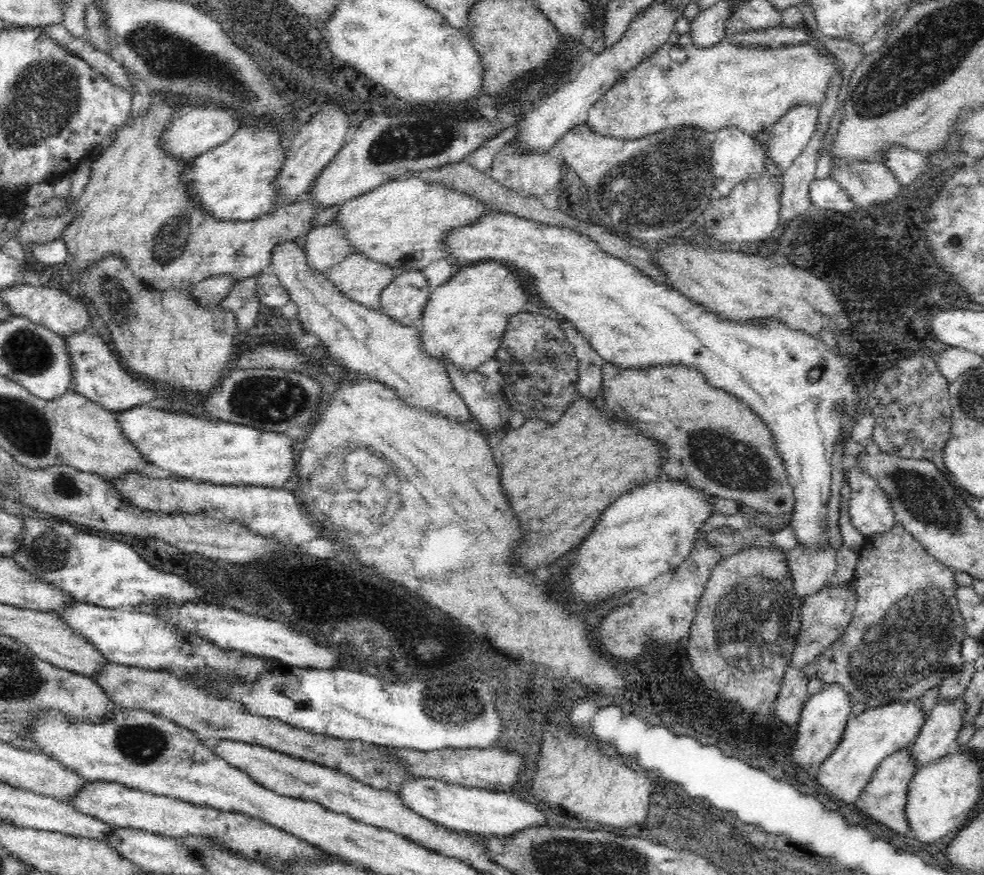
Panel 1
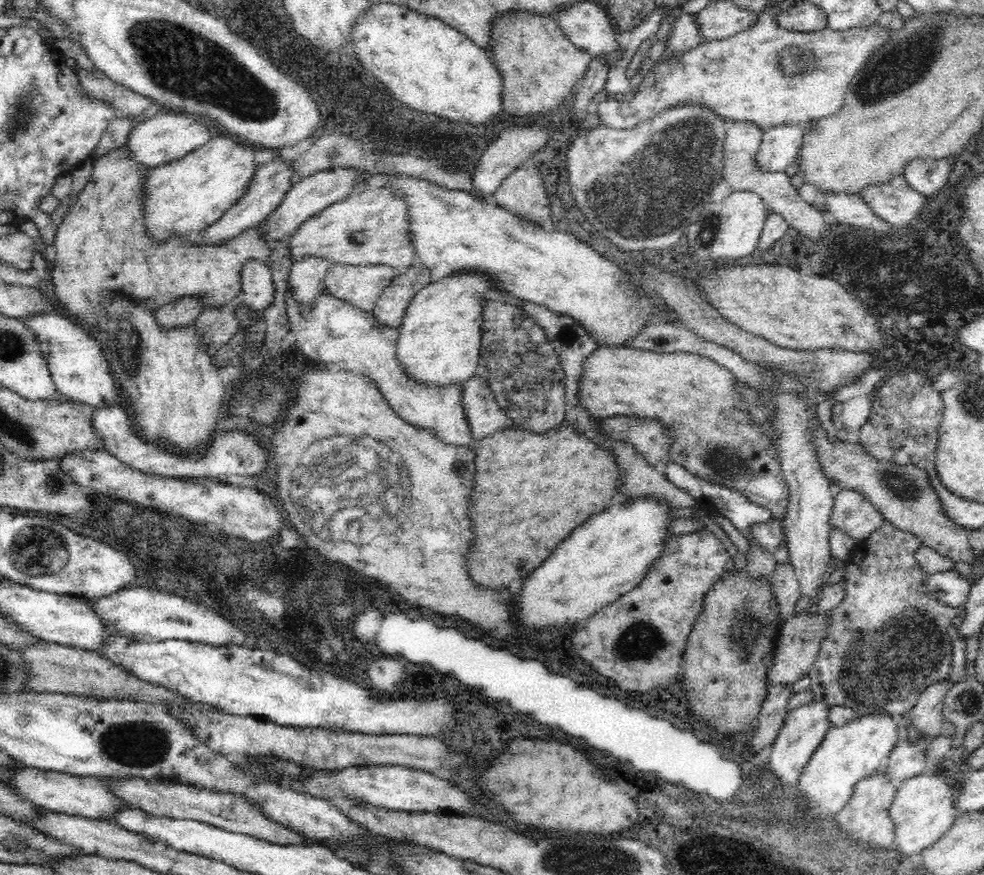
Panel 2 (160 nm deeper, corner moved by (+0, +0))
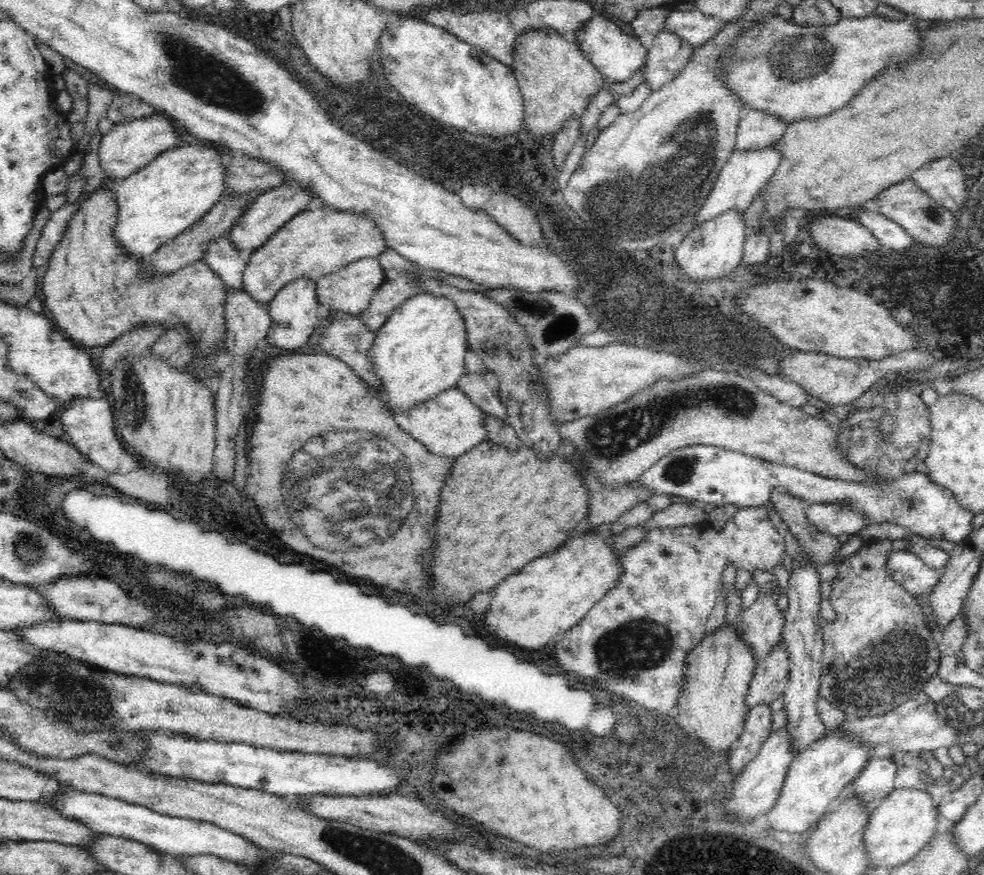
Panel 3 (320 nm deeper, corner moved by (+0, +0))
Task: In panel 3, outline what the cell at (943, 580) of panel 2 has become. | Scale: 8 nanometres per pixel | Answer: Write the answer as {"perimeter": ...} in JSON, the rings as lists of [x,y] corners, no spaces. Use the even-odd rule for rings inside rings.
{"perimeter":[[[890,549],[886,571],[893,582],[902,586],[908,593],[928,596],[941,578],[941,572],[929,568],[922,560],[905,549]]]}

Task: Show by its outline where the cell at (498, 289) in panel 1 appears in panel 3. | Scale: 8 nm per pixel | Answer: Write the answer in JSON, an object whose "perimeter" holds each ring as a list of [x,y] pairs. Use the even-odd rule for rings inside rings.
{"perimeter":[[[418,292],[396,306],[386,322],[375,331],[368,361],[378,377],[378,386],[366,382],[368,389],[376,393],[388,411],[408,411],[444,390],[456,387],[456,382],[466,377],[464,350],[467,340],[464,319],[452,301]]]}

